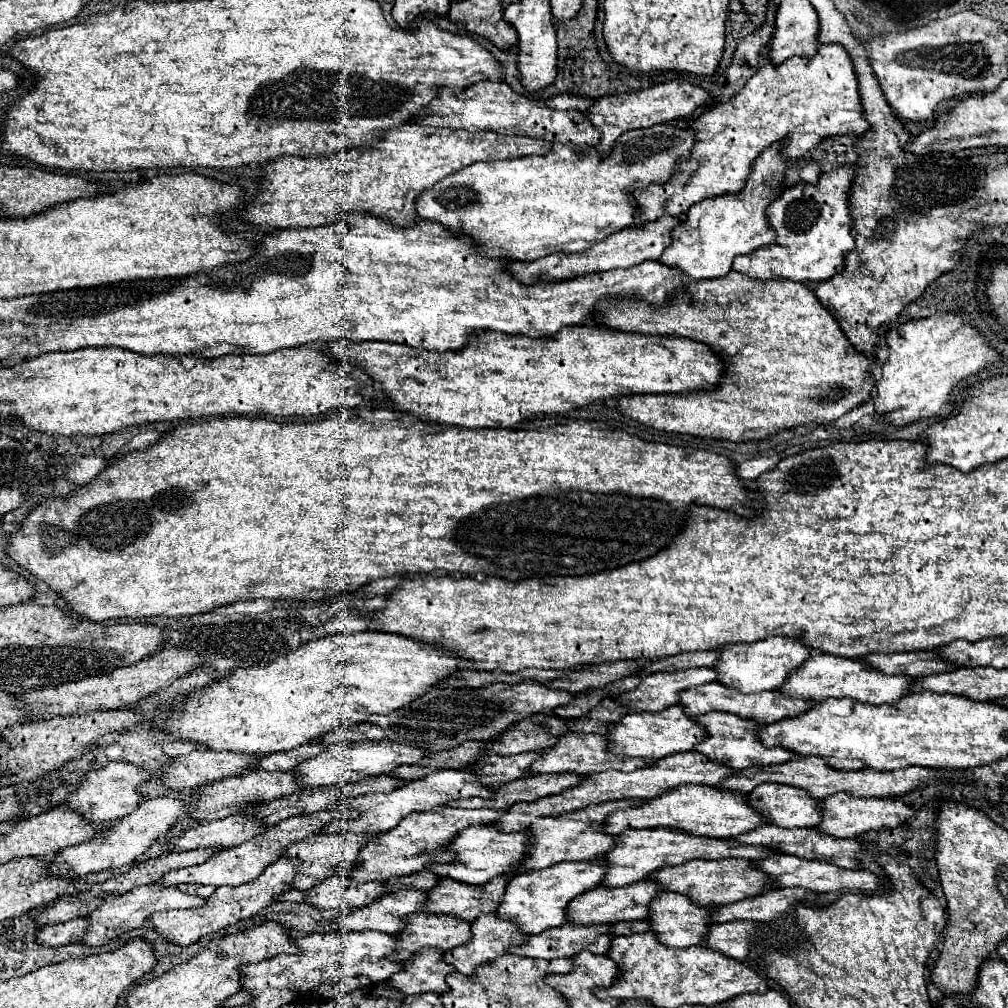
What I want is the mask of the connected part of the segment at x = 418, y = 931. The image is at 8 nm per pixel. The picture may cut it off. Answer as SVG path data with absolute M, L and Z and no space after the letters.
M415 913L407 915L405 929L397 933L397 949L387 959L393 959L401 963L403 959L409 959L417 951L425 947L435 947L439 951L449 951L457 945L463 945L469 939L469 927L471 923L455 919L451 915L427 915L427 913Z

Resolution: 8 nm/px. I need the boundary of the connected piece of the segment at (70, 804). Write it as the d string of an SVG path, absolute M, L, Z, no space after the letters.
M109 763L101 769L89 771L85 779L79 783L79 787L69 795L69 799L65 799L65 807L83 815L91 825L123 819L123 815L129 815L141 803L137 787L145 783L149 777L151 775L145 769L135 767L131 763Z

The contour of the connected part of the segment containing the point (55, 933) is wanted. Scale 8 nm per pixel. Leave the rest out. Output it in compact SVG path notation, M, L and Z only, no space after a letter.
M83 917L69 921L69 923L43 927L43 929L39 929L35 943L43 945L43 947L61 947L61 945L75 943L77 939L81 939L85 929L87 929L87 919L83 919Z

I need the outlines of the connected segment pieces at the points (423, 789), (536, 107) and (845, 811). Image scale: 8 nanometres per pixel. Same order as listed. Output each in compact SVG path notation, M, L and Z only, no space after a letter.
M435 771L423 779L409 781L401 785L399 789L391 793L369 793L361 797L351 797L345 801L347 809L353 809L359 813L357 819L335 819L333 823L327 823L319 833L385 833L399 825L399 821L411 813L429 811L443 807L451 799L467 799L467 797L487 797L495 791L493 787L481 785L471 771Z
M483 81L467 87L457 95L451 95L449 89L439 89L439 95L429 101L425 111L415 119L415 123L427 127L465 129L471 133L495 131L499 135L525 135L547 143L595 145L599 143L599 133L585 115L591 101L593 99L579 99L575 95L555 95L547 101L537 101L533 97L515 93L507 83Z
M833 795L827 797L823 801L819 801L819 813L821 813L821 823L819 823L819 831L837 839L853 839L863 835L869 829L881 829L881 827L899 827L905 819L909 819L915 809L901 803L899 799L859 799L853 795Z

